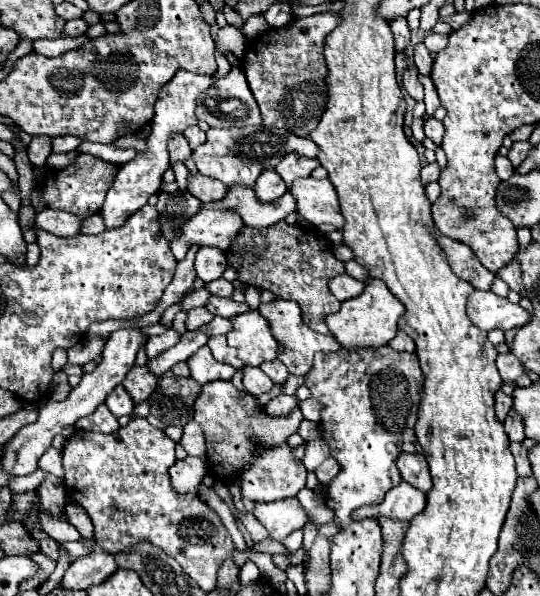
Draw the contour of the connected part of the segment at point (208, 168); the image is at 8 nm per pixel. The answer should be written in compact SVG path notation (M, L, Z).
M229 127L229 129L209 129L207 141L193 151L193 161L199 173L223 181L227 187L243 185L253 187L263 171L275 169L275 165L287 155L297 153L303 157L317 157L319 147L313 145L311 137L297 137L287 129L277 127Z

